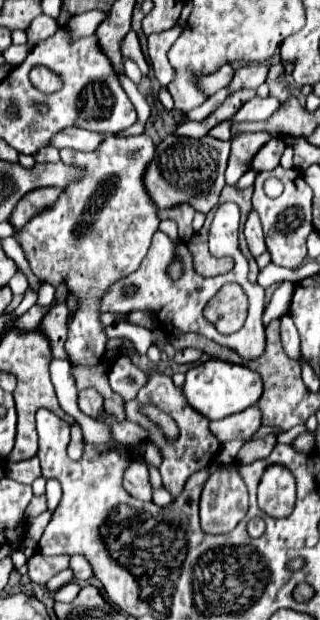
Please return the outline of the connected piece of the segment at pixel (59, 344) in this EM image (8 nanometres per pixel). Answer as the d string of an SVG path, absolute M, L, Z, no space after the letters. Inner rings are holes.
M59 284L57 292L55 292L57 304L45 314L45 318L39 324L39 328L45 332L45 336L51 342L53 358L61 358L61 360L69 360L65 354L65 340L67 340L67 332L69 332L67 330L69 310L65 306L65 296L67 296L67 286Z

